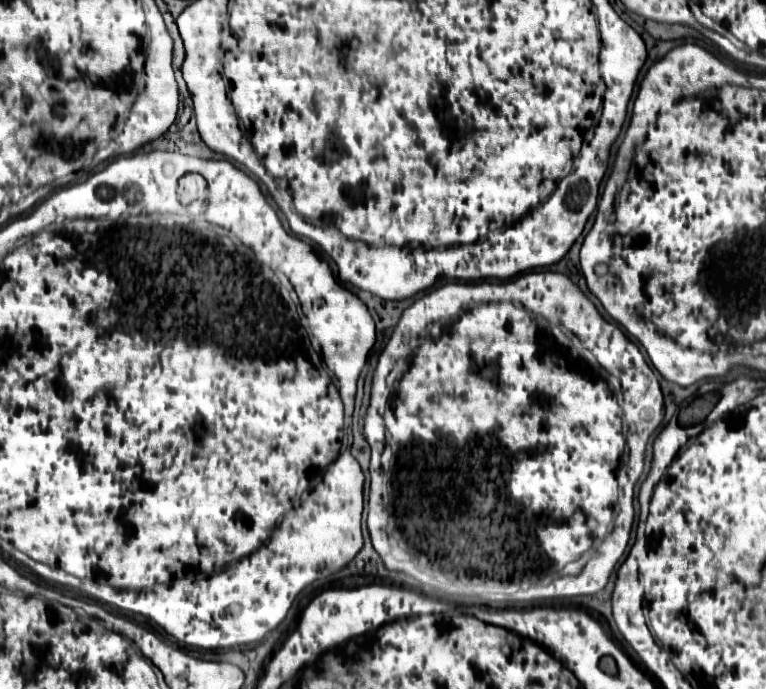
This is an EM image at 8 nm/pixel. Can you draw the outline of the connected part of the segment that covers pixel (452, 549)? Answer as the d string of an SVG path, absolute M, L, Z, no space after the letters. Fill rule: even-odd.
M541 269L521 273L515 279L506 281L485 280L477 283L448 281L424 294L416 297L416 301L408 309L404 309L398 325L390 335L390 343L386 343L384 351L380 353L378 367L372 379L370 407L368 415L364 417L364 419L380 417L382 423L386 425L384 447L380 451L374 451L374 455L371 451L368 531L372 545L380 555L380 559L384 561L386 569L401 574L399 576L401 578L393 581L394 584L417 589L423 595L455 604L482 605L496 609L524 609L540 601L594 595L602 591L628 545L634 521L634 488L644 470L646 445L650 435L660 427L664 419L662 391L654 371L646 363L640 349L617 325L608 323L596 311L594 303L588 296L562 273ZM530 313L544 315L548 321L552 321L554 325L550 325L550 331L540 327L540 323ZM572 337L576 337L580 345L578 343L574 345ZM619 380L620 385L617 383L618 386L614 388L622 390L622 397L616 399L614 389L608 382ZM386 447L390 447L388 463L380 459ZM625 450L629 457L626 464L623 464L621 455Z

